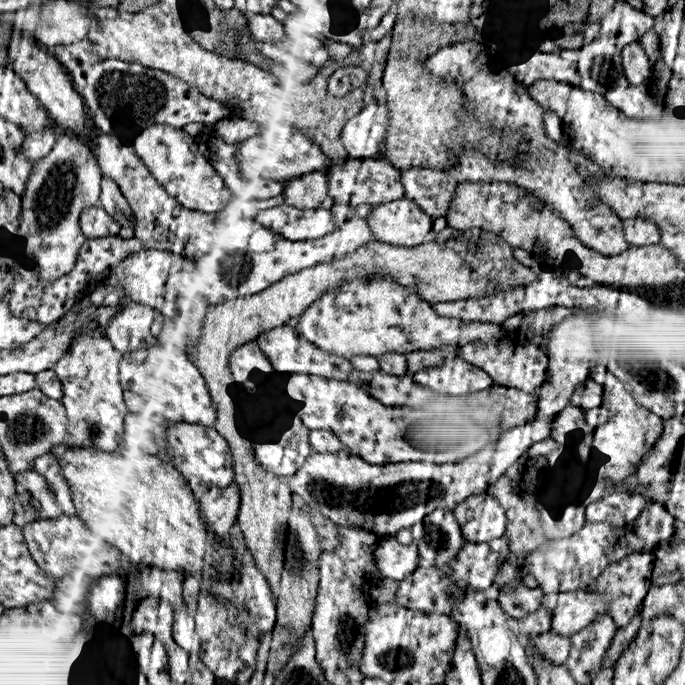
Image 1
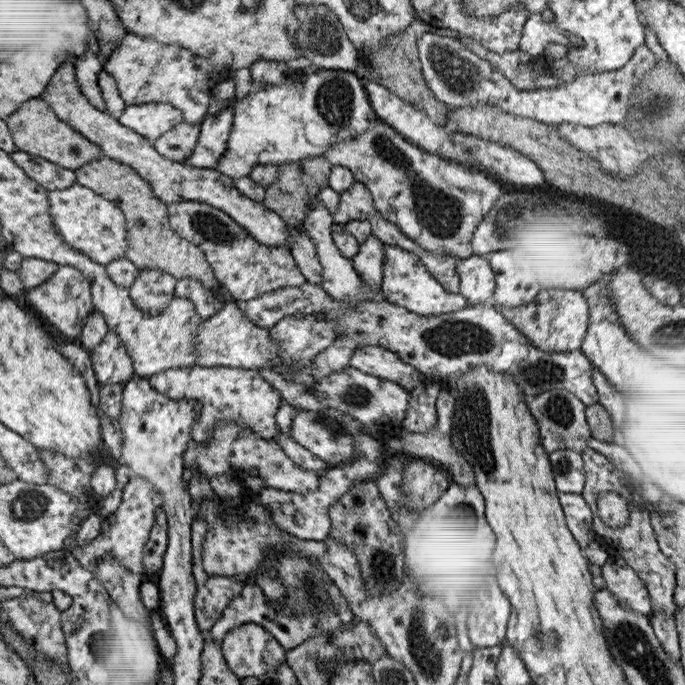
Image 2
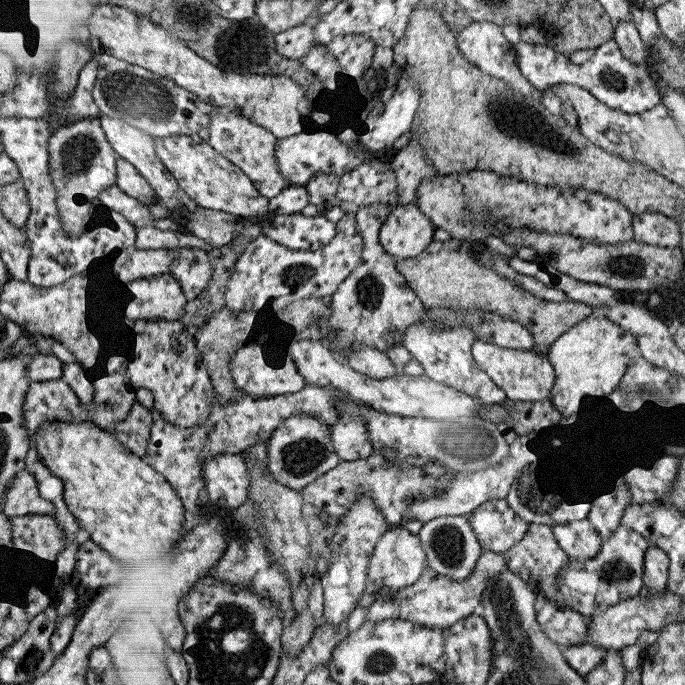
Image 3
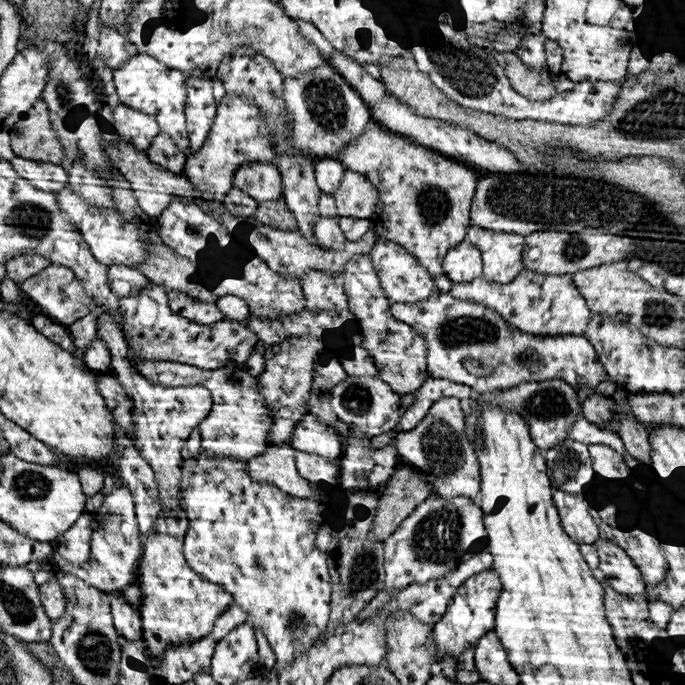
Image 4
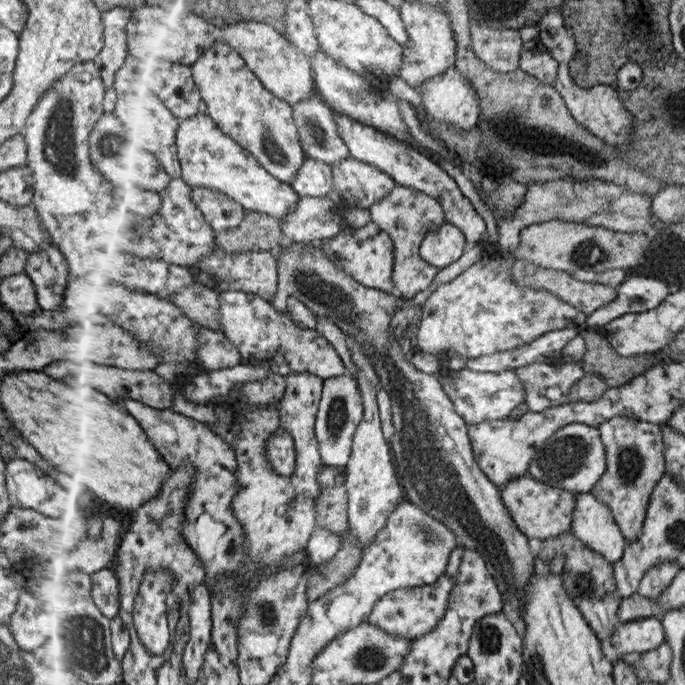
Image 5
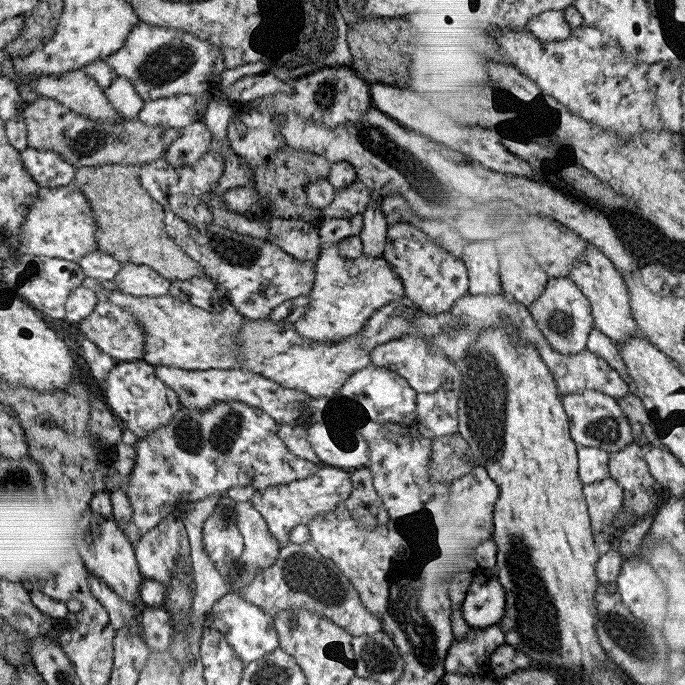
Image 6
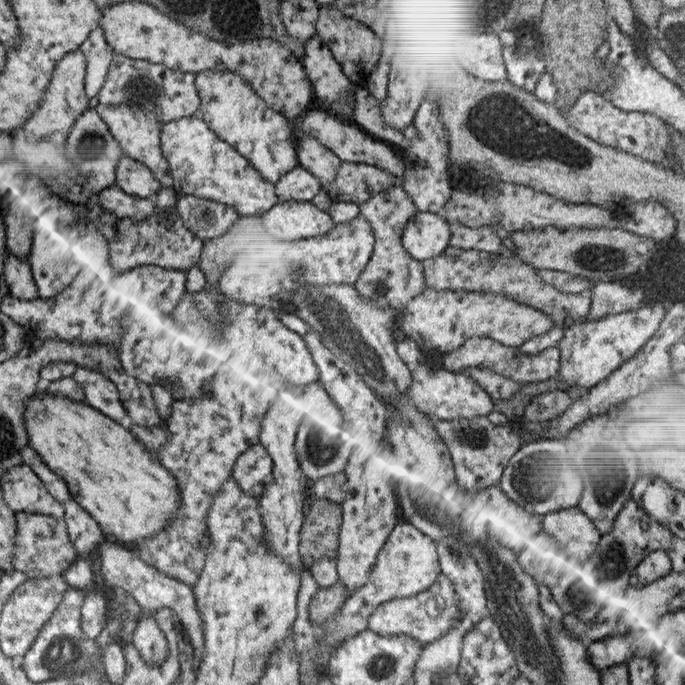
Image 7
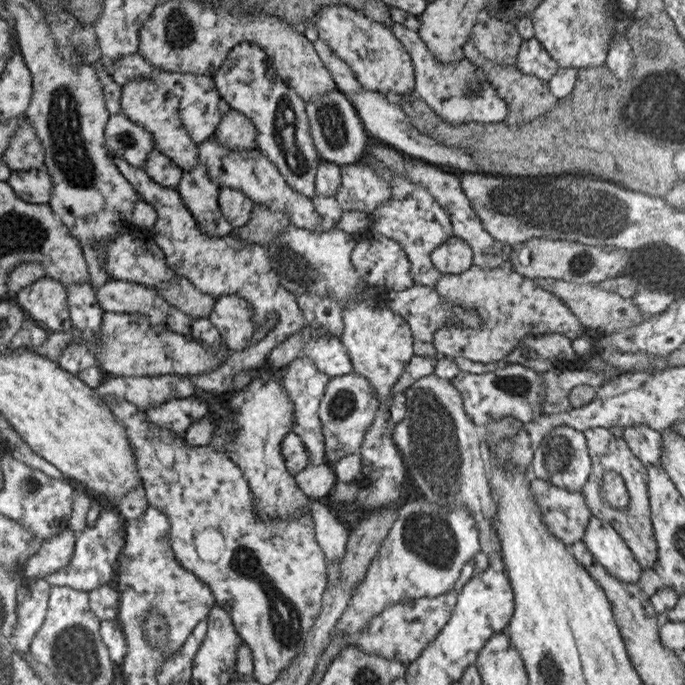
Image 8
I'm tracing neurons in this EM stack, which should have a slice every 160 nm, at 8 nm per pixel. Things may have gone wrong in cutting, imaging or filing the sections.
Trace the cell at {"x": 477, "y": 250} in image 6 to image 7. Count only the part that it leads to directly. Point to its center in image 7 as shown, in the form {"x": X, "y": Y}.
{"x": 427, "y": 236}

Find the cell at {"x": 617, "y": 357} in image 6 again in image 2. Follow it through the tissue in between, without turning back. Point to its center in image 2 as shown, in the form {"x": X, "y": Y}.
{"x": 608, "y": 396}

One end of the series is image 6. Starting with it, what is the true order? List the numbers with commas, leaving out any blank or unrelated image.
6, 2, 4, 8, 5, 7, 3, 1

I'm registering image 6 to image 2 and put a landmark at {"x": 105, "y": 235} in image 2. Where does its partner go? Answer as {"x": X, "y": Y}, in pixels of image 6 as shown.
{"x": 90, "y": 238}

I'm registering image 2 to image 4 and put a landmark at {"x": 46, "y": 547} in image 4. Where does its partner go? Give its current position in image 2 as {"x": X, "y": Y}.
{"x": 50, "y": 553}

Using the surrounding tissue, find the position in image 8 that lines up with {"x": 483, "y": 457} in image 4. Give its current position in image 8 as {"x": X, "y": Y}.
{"x": 482, "y": 439}

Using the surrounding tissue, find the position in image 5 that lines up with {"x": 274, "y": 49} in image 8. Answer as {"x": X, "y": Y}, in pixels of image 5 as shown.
{"x": 250, "y": 39}

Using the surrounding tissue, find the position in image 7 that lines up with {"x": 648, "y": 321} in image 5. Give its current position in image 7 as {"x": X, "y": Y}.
{"x": 637, "y": 329}

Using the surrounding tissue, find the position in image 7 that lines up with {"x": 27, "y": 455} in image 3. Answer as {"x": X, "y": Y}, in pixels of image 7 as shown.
{"x": 29, "y": 450}

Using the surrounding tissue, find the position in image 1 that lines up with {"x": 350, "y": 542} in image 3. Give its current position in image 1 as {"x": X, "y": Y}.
{"x": 349, "y": 534}

